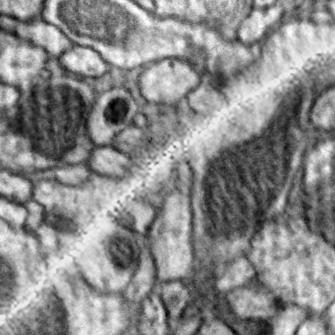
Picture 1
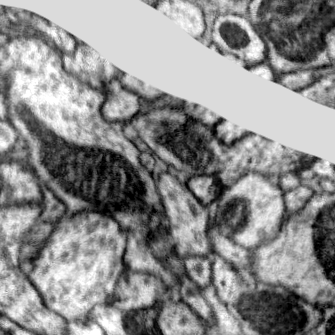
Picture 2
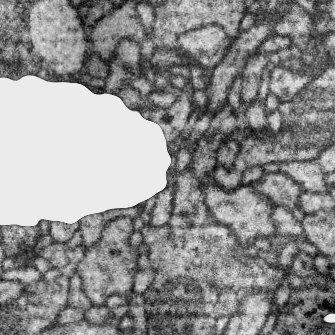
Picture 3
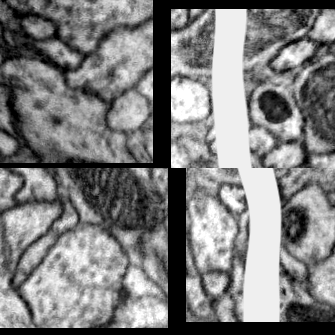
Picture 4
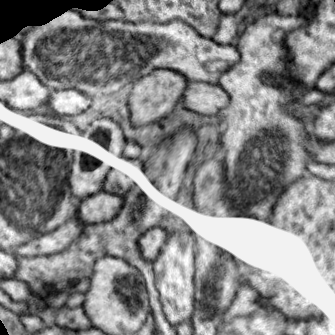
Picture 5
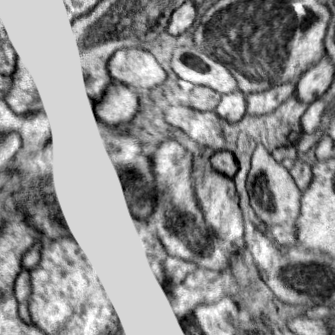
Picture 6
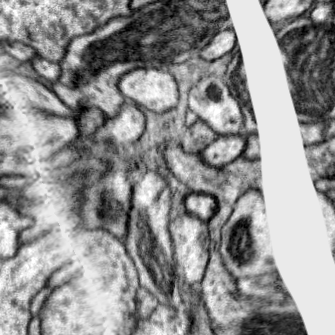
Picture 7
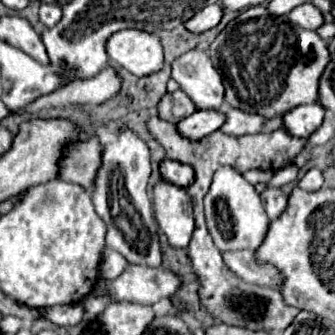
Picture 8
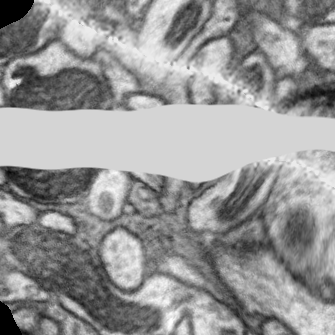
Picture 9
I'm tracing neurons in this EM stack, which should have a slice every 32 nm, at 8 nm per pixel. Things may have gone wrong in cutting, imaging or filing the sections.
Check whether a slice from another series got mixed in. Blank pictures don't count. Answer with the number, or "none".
3

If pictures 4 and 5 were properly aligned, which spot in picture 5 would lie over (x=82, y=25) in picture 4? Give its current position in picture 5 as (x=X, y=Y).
(x=199, y=12)

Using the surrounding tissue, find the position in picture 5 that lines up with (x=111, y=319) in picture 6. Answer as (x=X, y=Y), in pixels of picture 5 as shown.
(x=286, y=306)

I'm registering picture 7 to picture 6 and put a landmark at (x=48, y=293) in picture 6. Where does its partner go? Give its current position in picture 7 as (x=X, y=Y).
(x=70, y=310)

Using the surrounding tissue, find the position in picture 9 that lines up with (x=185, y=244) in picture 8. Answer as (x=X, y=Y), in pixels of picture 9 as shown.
(x=226, y=39)

